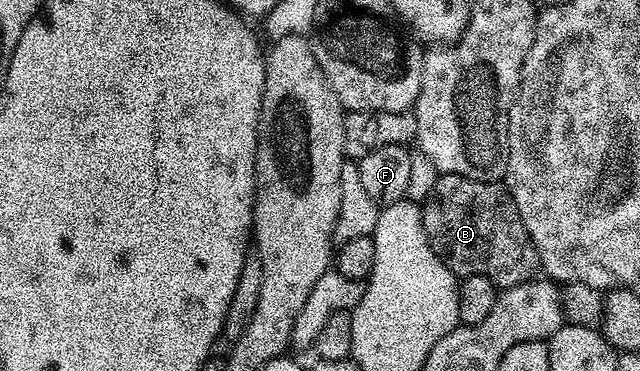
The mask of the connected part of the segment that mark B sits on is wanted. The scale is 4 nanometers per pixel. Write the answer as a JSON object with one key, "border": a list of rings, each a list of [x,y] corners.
{"border":[[[443,174],[435,180],[434,187],[428,192],[427,198],[420,203],[420,209],[422,209],[422,215],[420,215],[422,231],[426,233],[425,245],[430,246],[436,257],[438,257],[459,279],[464,279],[468,276],[484,276],[488,280],[492,280],[494,286],[502,290],[507,290],[513,286],[520,285],[521,282],[531,281],[531,279],[537,275],[534,273],[539,273],[540,263],[538,261],[538,253],[536,252],[536,248],[530,243],[528,232],[524,228],[524,224],[518,218],[516,204],[512,200],[512,196],[505,185],[499,184],[498,182],[481,182],[480,180],[472,180],[464,176],[456,176],[455,174]]]}

